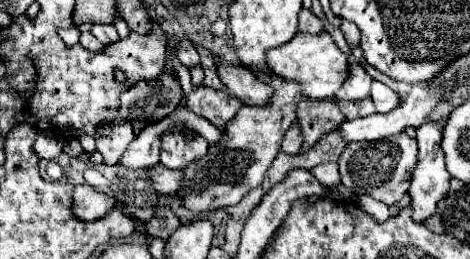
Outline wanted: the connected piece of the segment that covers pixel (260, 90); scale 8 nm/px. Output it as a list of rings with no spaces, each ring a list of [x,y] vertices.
[[[215,56],[215,64],[217,64],[217,74],[219,74],[221,82],[225,84],[227,92],[231,96],[243,100],[243,104],[255,106],[255,104],[263,104],[271,98],[273,86],[263,84],[251,70],[247,70],[243,66],[225,64],[217,56]]]

